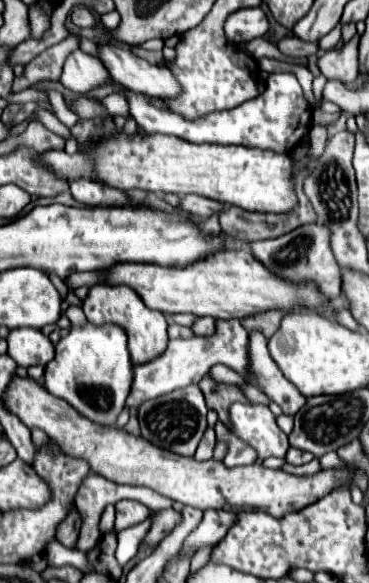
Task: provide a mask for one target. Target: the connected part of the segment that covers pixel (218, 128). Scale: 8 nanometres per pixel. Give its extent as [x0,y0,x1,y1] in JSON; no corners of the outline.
[123,72,311,152]

